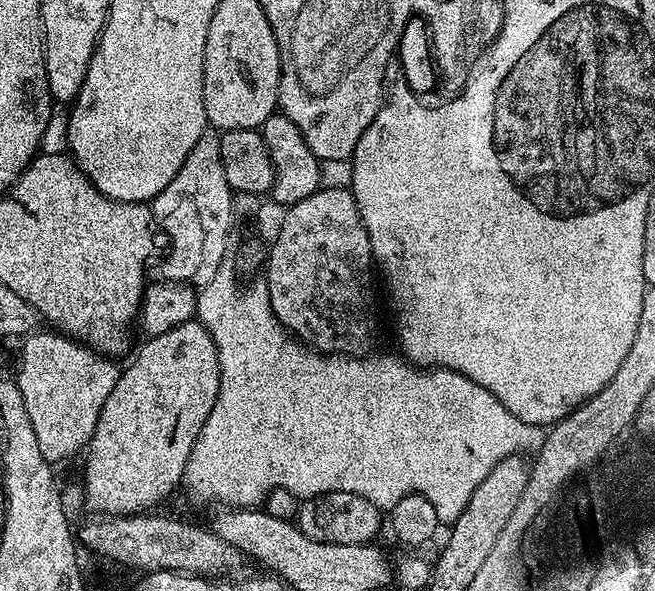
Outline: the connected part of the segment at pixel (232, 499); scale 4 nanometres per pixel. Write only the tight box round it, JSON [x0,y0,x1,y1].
[182,262,546,526]

